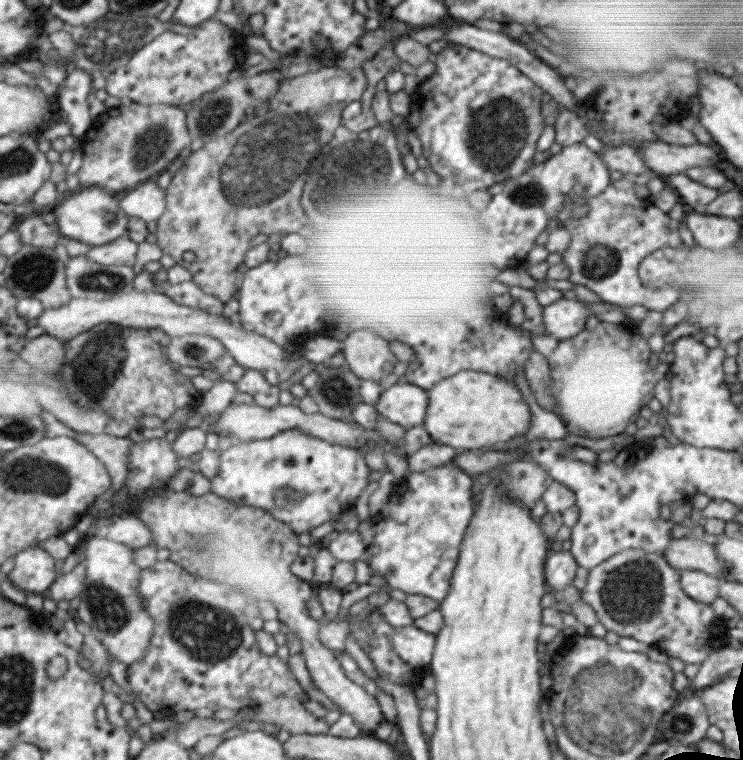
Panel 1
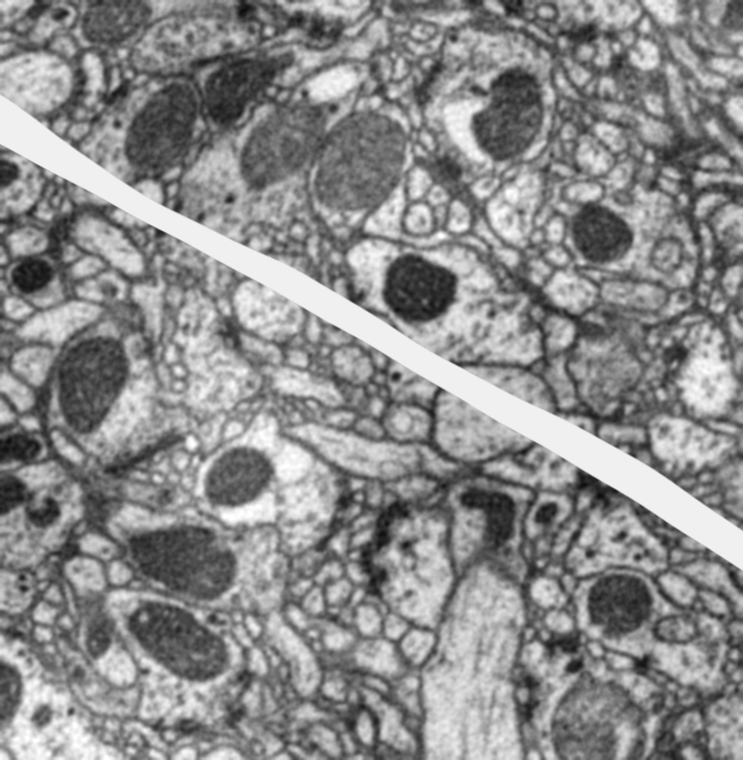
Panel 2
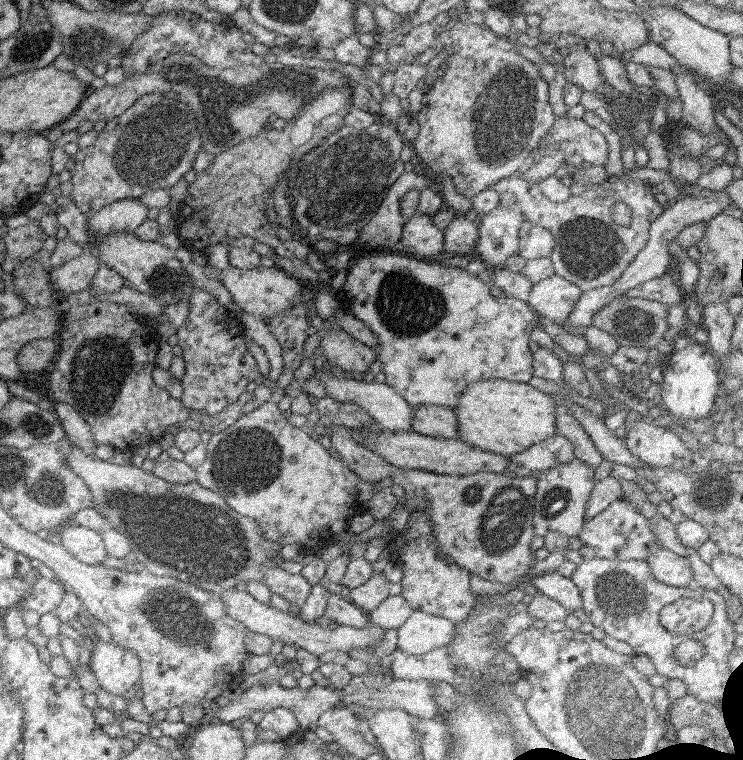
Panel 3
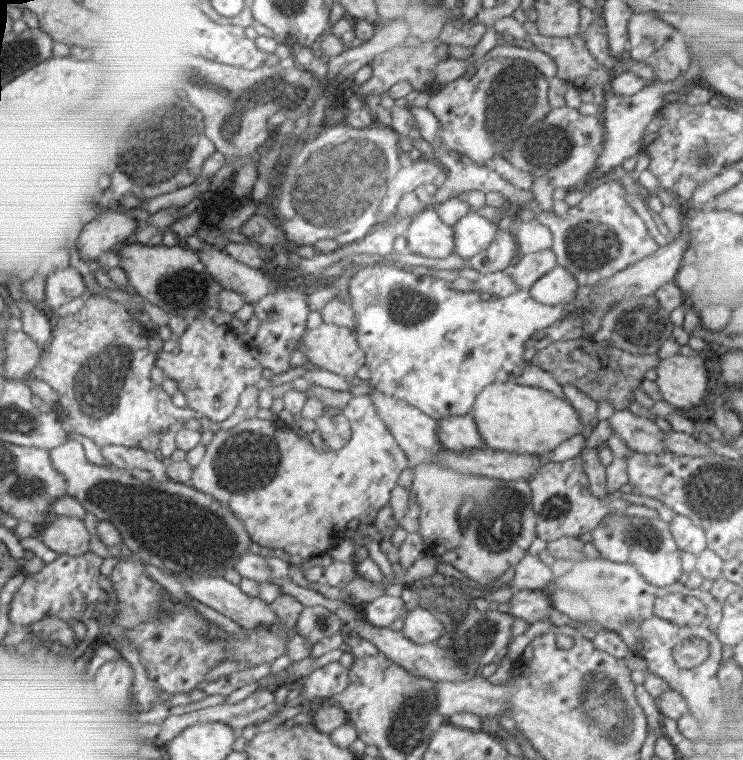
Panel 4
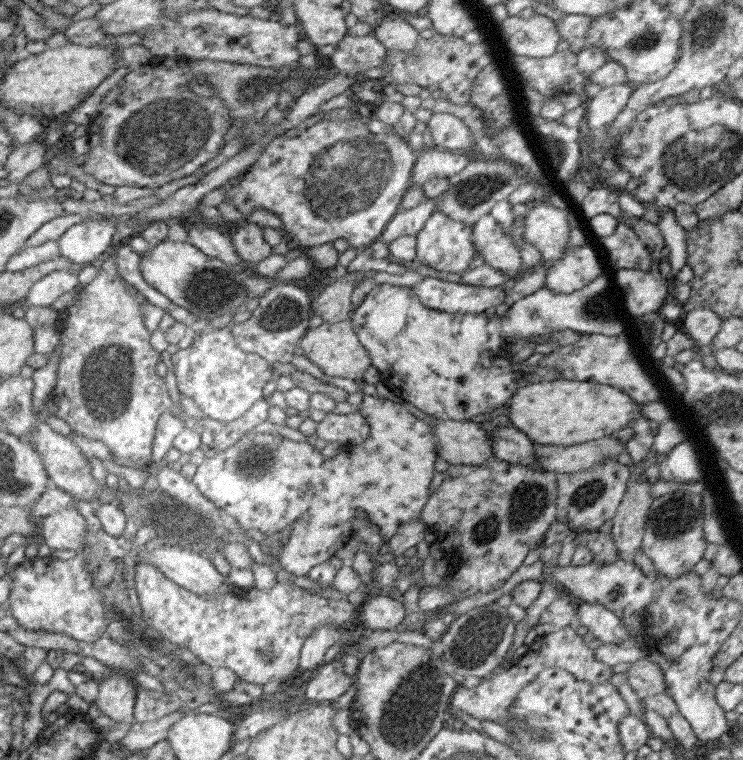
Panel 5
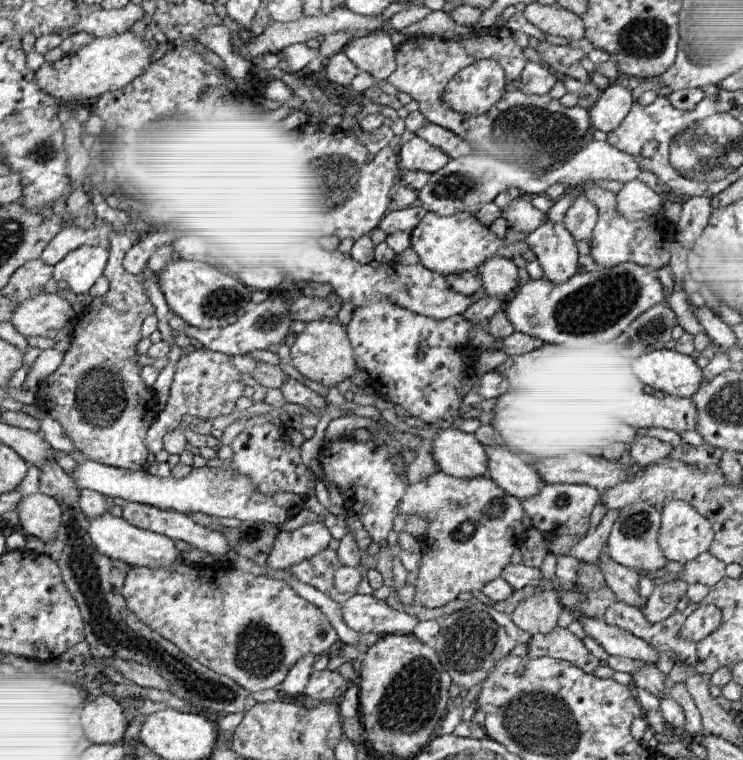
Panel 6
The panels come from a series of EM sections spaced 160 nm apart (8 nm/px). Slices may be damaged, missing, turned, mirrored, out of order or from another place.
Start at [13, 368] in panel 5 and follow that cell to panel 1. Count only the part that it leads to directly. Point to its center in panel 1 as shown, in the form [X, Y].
[48, 354]

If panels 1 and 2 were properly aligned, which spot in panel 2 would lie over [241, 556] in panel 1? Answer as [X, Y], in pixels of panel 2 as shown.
[231, 574]

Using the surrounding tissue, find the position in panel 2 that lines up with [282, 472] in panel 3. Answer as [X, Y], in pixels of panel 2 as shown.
[273, 487]

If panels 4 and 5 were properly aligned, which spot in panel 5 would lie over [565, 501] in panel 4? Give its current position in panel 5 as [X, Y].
[597, 489]

